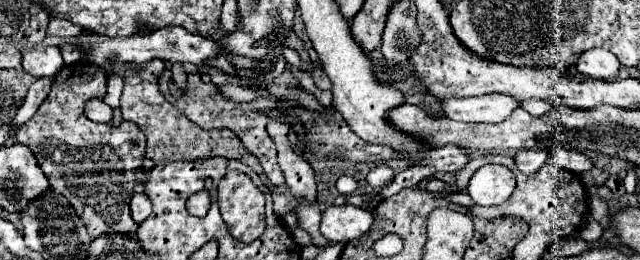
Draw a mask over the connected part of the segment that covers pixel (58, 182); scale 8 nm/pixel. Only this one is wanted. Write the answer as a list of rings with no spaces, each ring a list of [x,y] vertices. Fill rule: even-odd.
[[[70,64],[64,66],[64,70],[58,72],[58,78],[54,78],[54,86],[48,94],[48,100],[42,108],[16,132],[16,140],[20,144],[30,146],[30,150],[36,154],[40,168],[44,170],[46,178],[50,180],[50,186],[54,192],[64,194],[80,220],[84,222],[90,236],[98,234],[110,234],[110,232],[124,232],[134,234],[136,222],[130,216],[130,198],[134,194],[134,170],[142,166],[144,158],[144,146],[146,138],[138,130],[138,126],[122,122],[118,128],[112,124],[98,124],[90,122],[84,116],[84,106],[92,98],[104,98],[106,96],[106,74],[102,70],[94,70],[94,66],[78,66]]]

